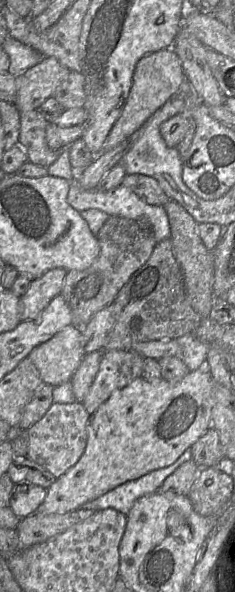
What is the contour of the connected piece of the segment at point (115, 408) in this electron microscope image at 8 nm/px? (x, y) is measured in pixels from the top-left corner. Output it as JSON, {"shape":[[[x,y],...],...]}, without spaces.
{"shape":[[[201,366],[178,381],[163,379],[146,381],[138,378],[114,391],[109,399],[90,416],[87,425],[87,444],[83,455],[73,467],[50,485],[44,501],[35,513],[64,514],[80,509],[83,504],[127,481],[172,465],[211,427],[214,384],[209,371]]]}

